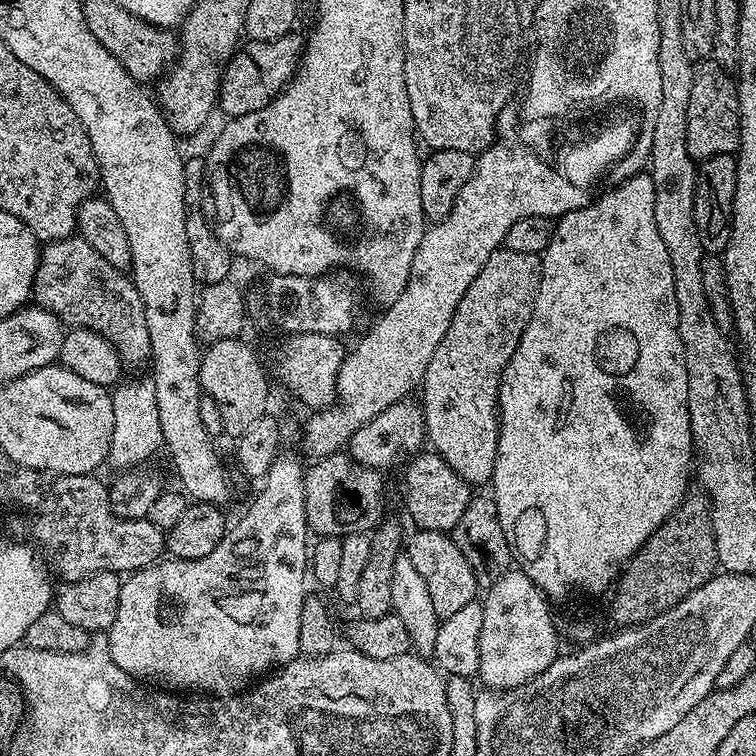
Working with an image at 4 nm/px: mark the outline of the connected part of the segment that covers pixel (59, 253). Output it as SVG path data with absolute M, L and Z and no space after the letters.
M79 234L43 245L36 277L32 283L31 299L47 312L53 312L61 324L68 328L85 328L102 334L102 338L106 338L106 342L110 342L114 350L118 350L121 361L127 367L128 364L132 368L140 368L143 364L145 367L151 361L150 334L146 331L146 310L142 306L138 290L132 285L131 275L110 266L110 262L106 262L106 258L102 258L98 250L94 250L94 246L90 246L90 242L83 240Z

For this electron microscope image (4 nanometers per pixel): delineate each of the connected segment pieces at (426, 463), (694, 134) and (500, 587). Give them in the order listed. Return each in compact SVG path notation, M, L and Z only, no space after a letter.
M421 451L407 461L407 466L404 472L404 504L408 507L409 518L421 532L451 533L471 502L473 489L461 476L454 474L454 470L450 470L450 466L437 452Z
M711 58L695 61L690 106L686 106L686 146L693 160L709 160L718 154L733 154L740 146L740 99L733 73Z
M510 570L506 575L494 584L492 588L487 589L483 597L483 618L482 630L479 634L479 670L477 675L482 678L482 684L485 687L494 689L516 688L518 685L524 685L537 676L546 667L555 662L559 655L558 636L554 628L554 622L550 614L549 601L542 591L533 583L524 572L519 570Z

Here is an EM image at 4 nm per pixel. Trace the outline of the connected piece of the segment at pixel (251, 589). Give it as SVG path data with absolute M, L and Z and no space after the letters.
M281 450L274 458L274 462L270 466L270 470L262 478L262 484L264 489L257 494L252 500L252 505L244 512L244 517L237 522L236 525L229 527L224 533L222 542L218 542L218 546L214 546L214 550L210 550L210 554L206 554L206 558L198 558L197 560L173 560L171 558L161 559L159 562L150 565L148 568L140 568L136 572L131 573L120 585L120 597L118 598L118 614L114 618L114 622L107 630L108 645L110 646L110 654L114 658L114 662L118 662L118 666L122 666L122 670L126 674L133 676L135 680L143 682L148 686L155 686L160 690L175 690L180 694L207 694L212 698L219 698L221 696L234 696L237 695L249 687L253 682L259 681L261 678L269 675L273 670L279 670L284 665L290 663L290 661L297 659L300 656L300 647L298 646L298 625L300 615L302 615L302 602L306 595L306 589L304 589L304 576L306 580L306 573L310 568L310 529L306 522L306 508L304 506L304 473L306 471L305 465L300 465L301 457L294 453L288 452L288 450Z

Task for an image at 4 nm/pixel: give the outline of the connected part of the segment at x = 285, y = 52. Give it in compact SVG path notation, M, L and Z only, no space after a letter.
M289 34L277 40L248 40L243 47L233 52L220 75L219 111L224 111L225 117L231 118L262 110L262 106L266 106L288 87L289 80L300 64L304 45L305 41L301 37L299 40L296 34Z

